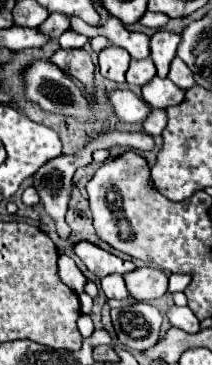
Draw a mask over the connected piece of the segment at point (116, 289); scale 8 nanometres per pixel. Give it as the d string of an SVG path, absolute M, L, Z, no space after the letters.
M111 274L111 276L101 278L101 290L109 300L125 300L125 298L129 298L123 276Z

